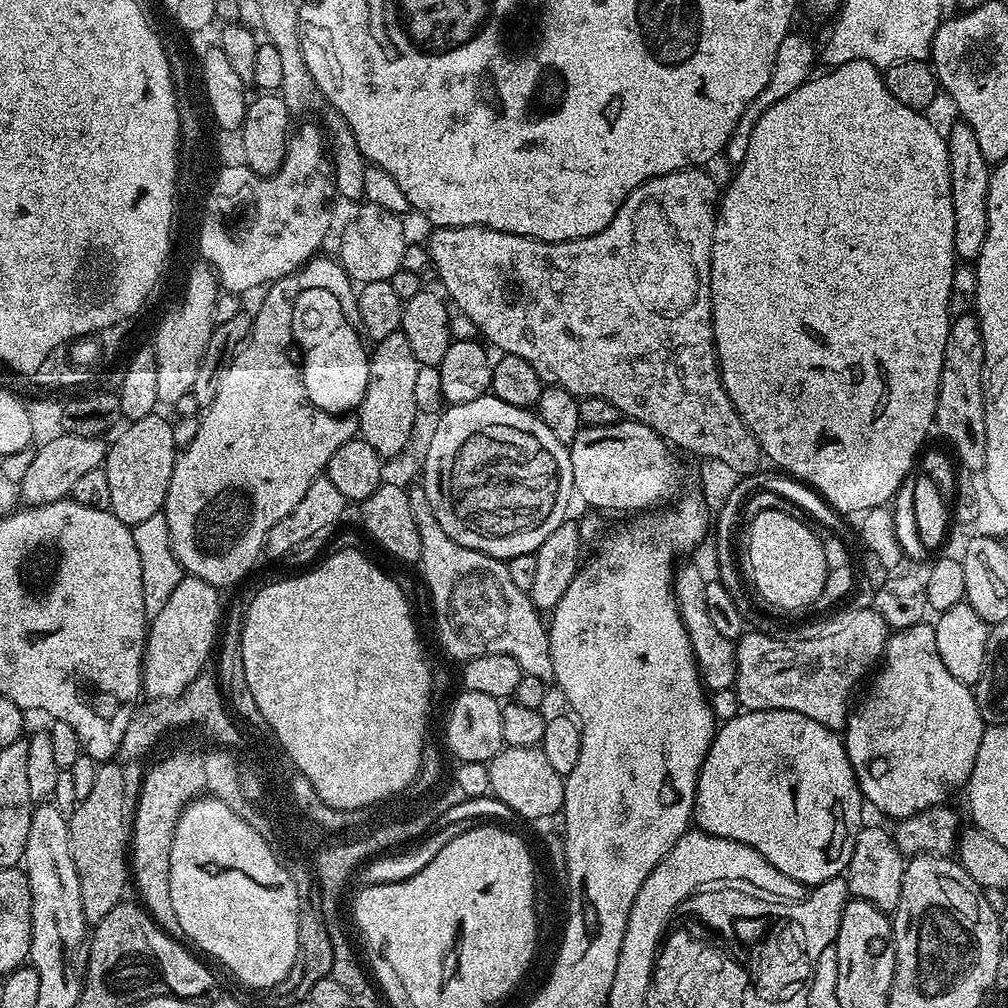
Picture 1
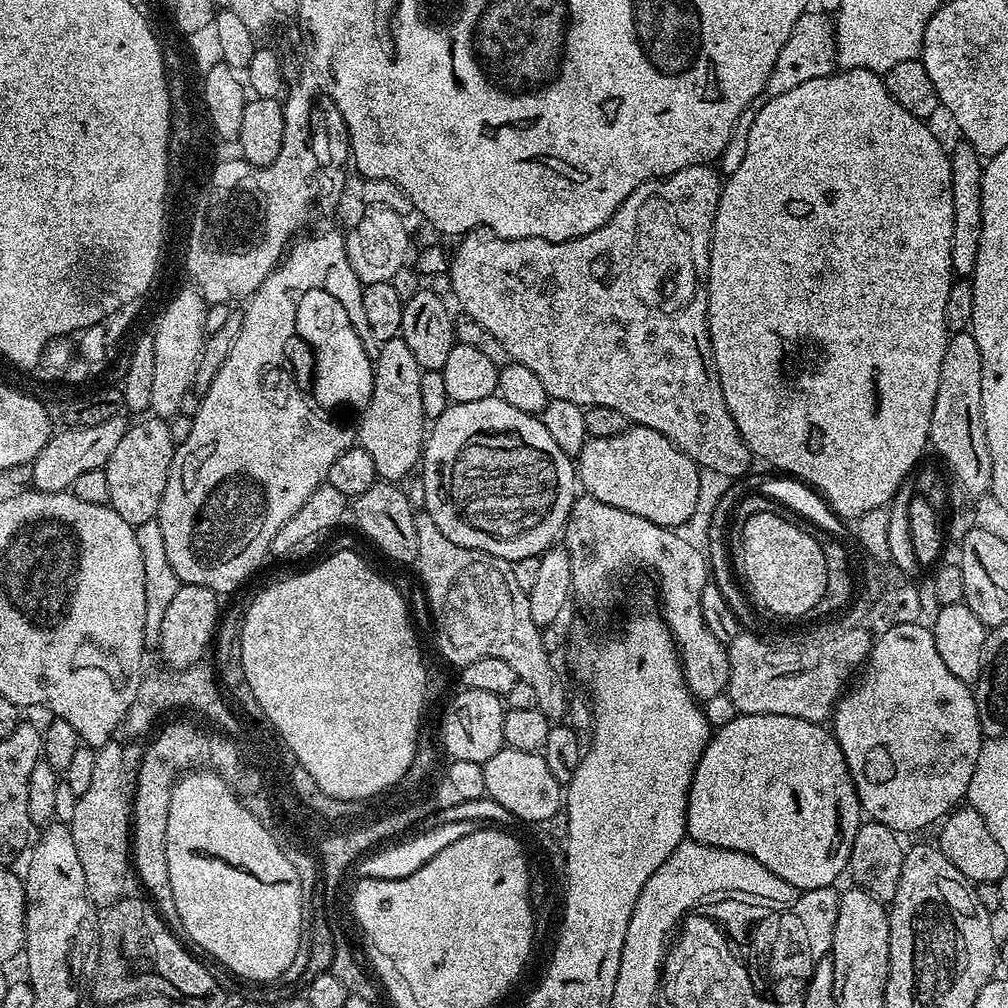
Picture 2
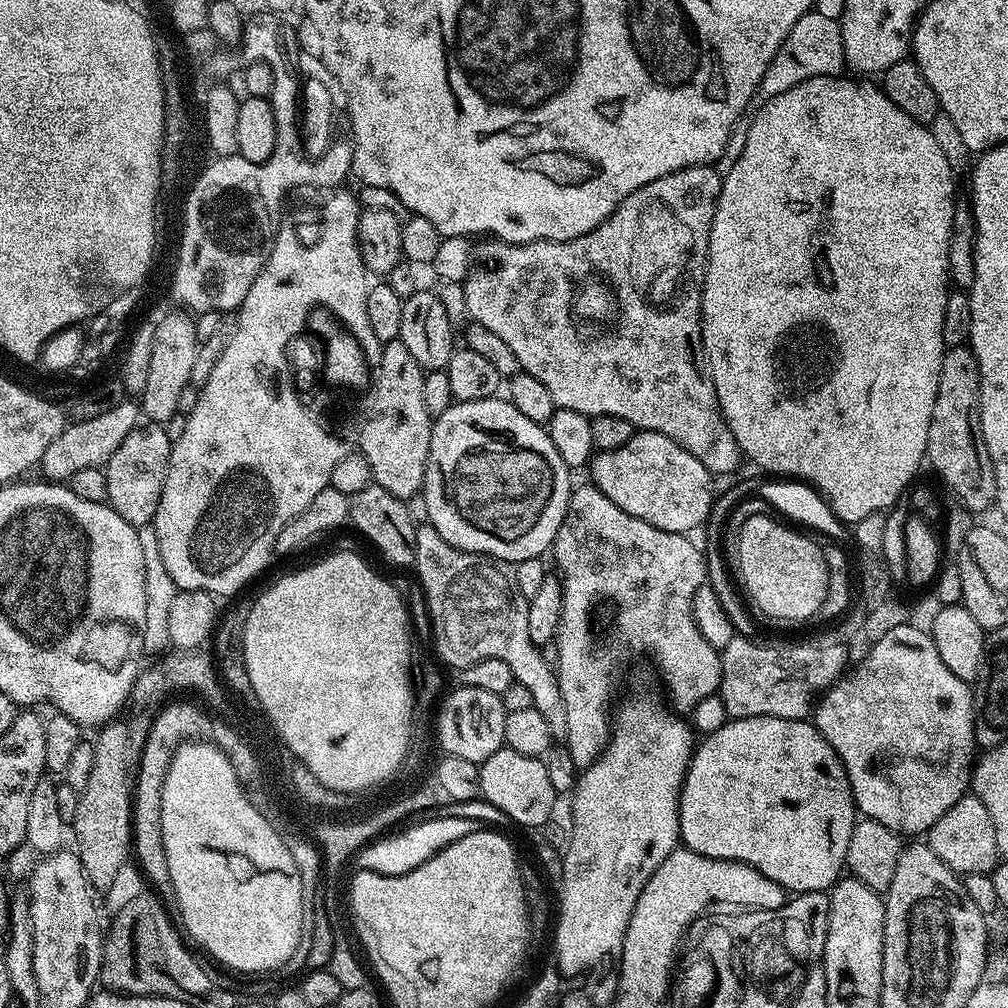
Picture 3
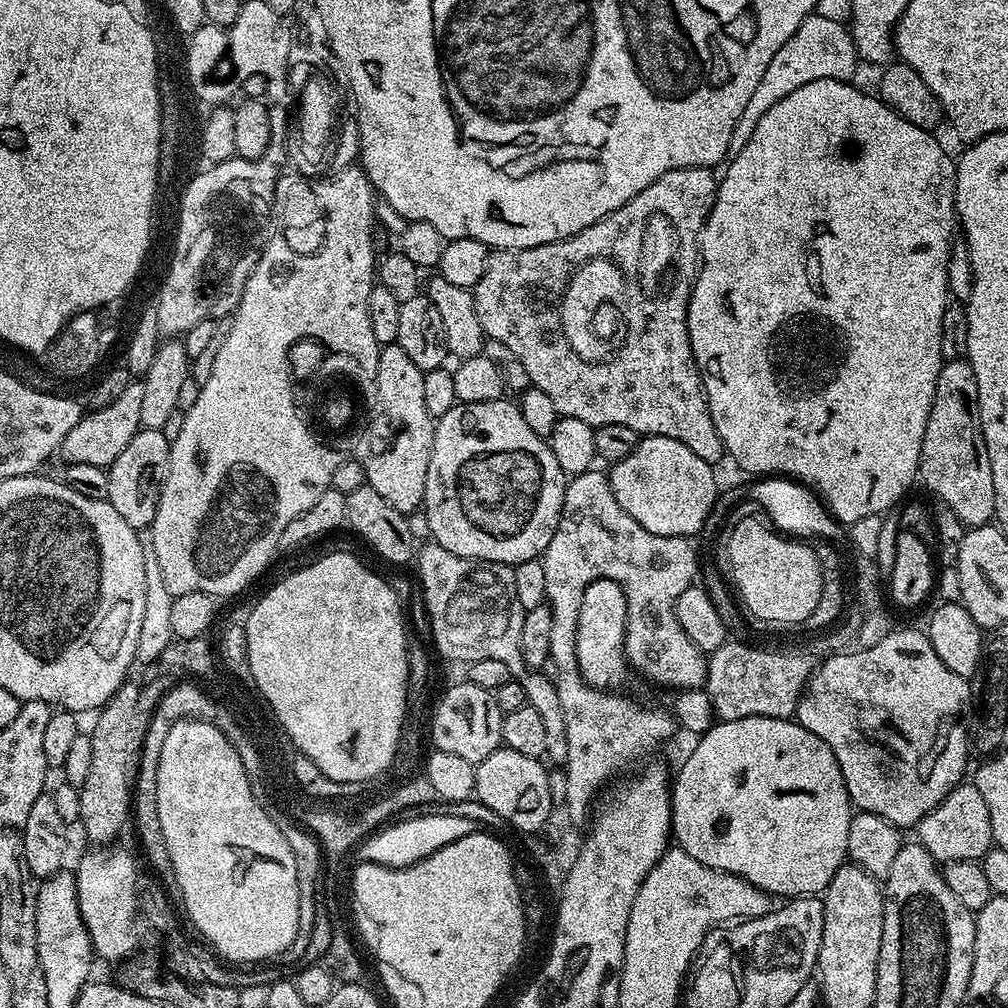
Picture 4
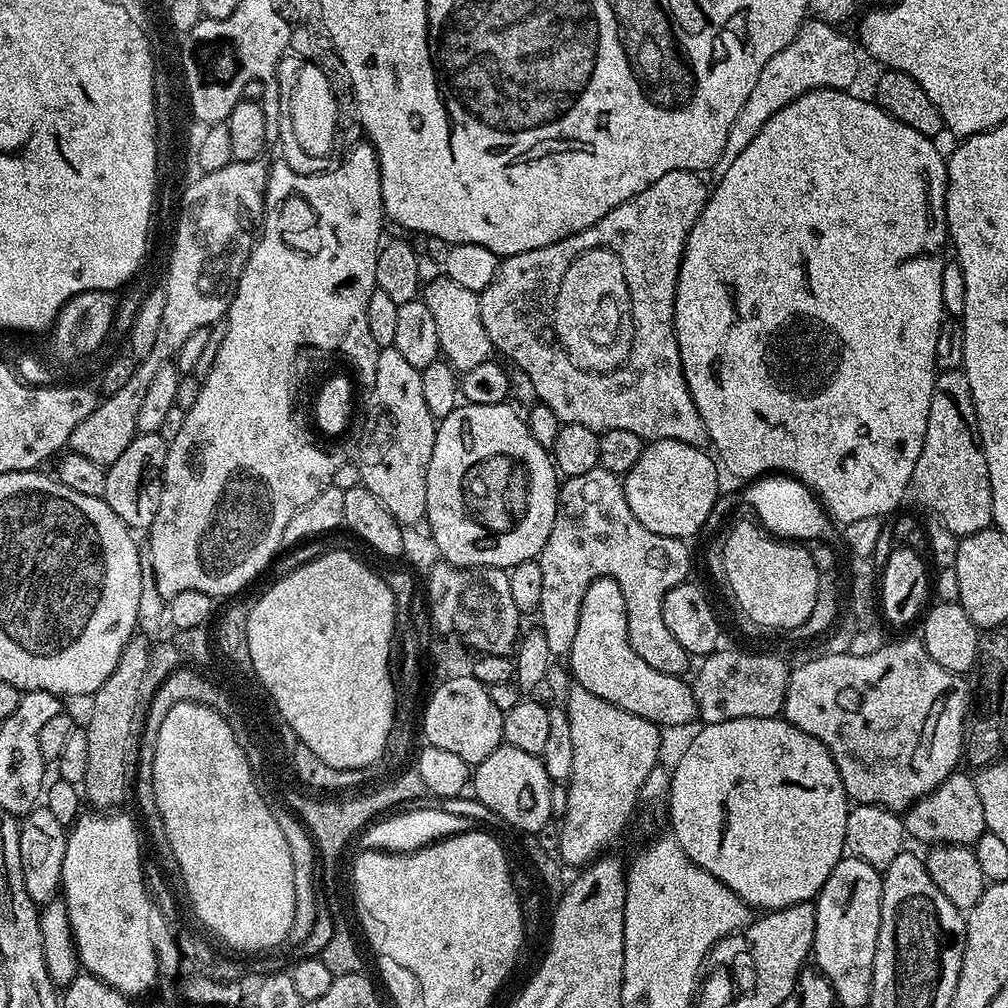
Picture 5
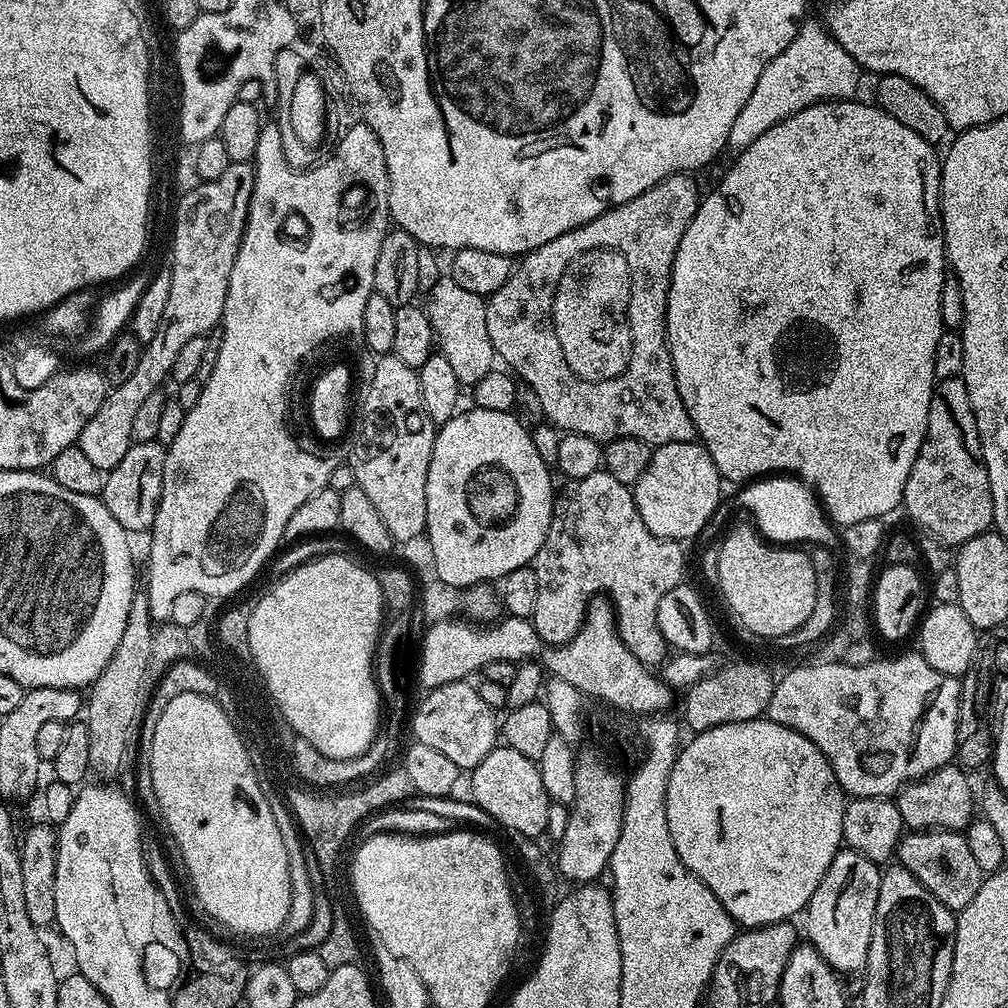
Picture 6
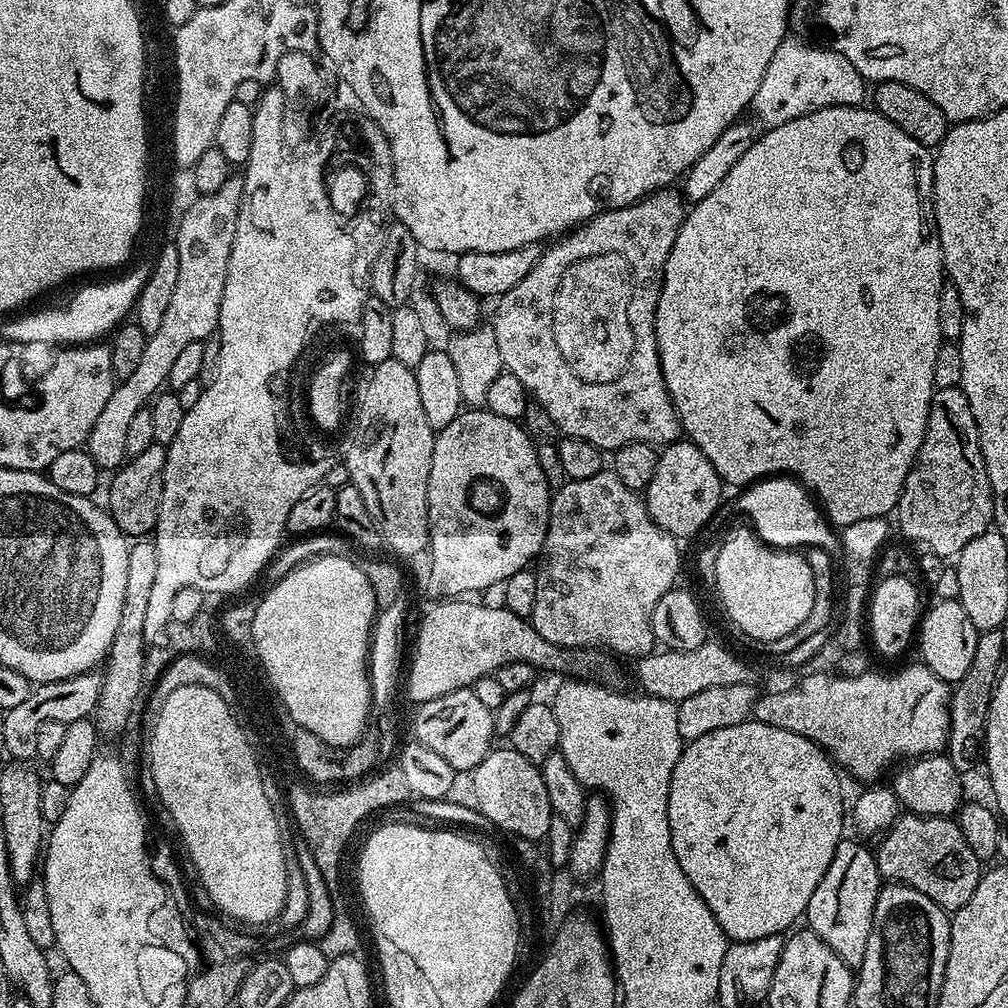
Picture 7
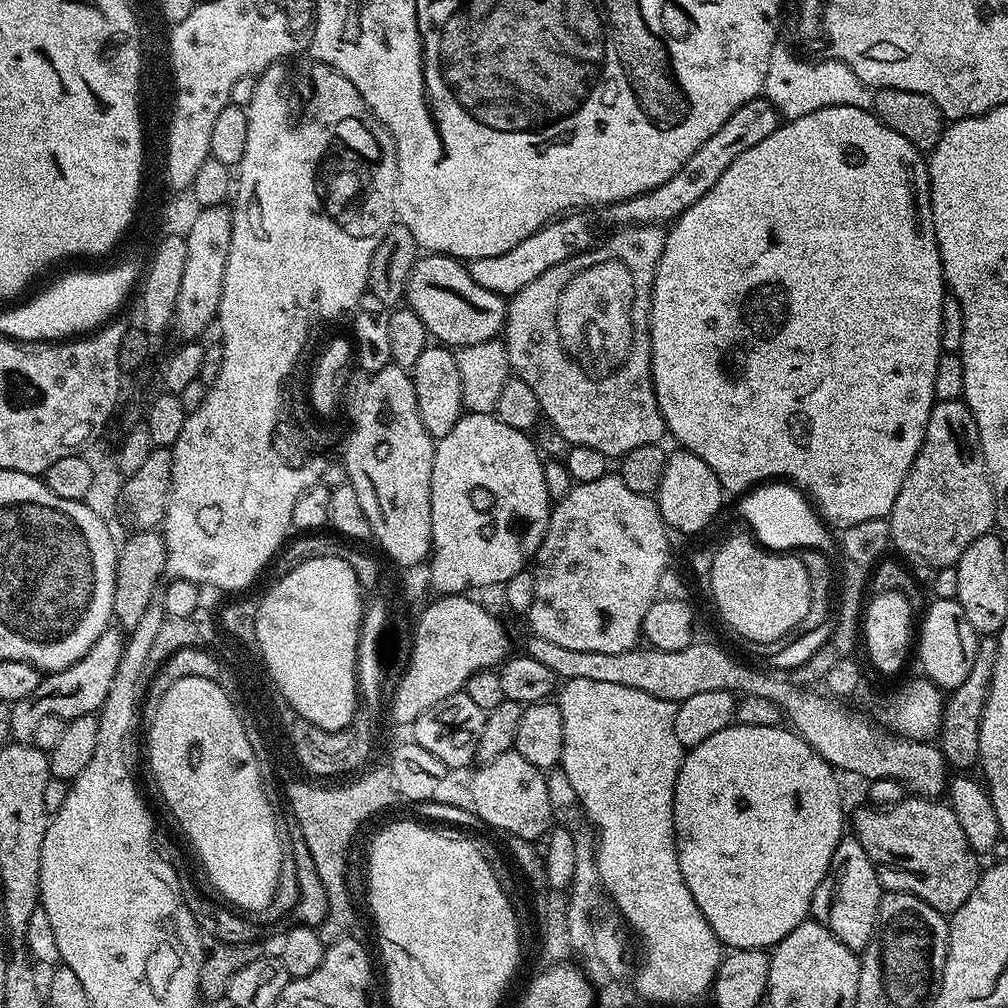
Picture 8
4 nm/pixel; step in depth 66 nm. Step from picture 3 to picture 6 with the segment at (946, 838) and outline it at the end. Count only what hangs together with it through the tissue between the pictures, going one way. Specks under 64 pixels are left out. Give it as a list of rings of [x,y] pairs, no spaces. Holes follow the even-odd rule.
[[[959,763],[943,764],[922,780],[914,780],[904,785],[895,797],[895,804],[901,810],[901,822],[908,830],[943,830],[946,832],[959,832],[967,829],[974,819],[972,813],[972,784],[968,781],[969,773],[961,768]]]

